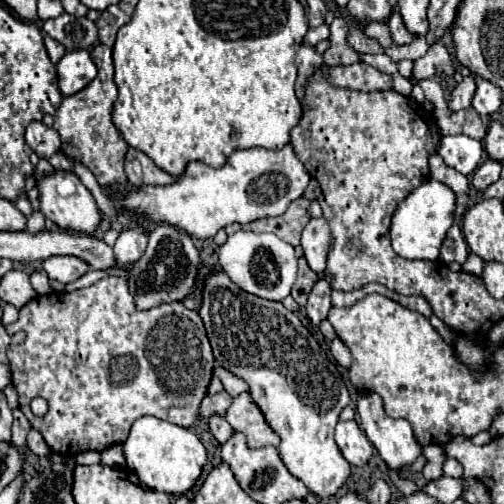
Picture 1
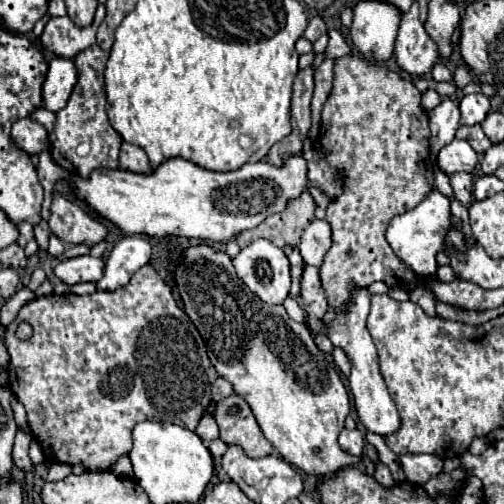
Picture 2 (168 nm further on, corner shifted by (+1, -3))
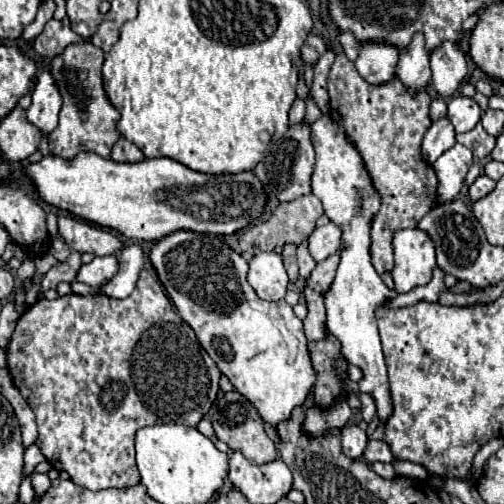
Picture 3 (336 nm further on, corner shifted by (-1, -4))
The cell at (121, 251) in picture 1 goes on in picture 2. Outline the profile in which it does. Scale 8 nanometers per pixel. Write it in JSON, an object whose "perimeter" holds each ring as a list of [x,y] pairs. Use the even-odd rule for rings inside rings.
{"perimeter":[[[129,235],[117,241],[113,247],[107,263],[105,263],[105,275],[97,283],[99,291],[113,291],[121,289],[129,283],[133,273],[141,269],[145,263],[149,263],[151,257],[151,243],[141,235]]]}

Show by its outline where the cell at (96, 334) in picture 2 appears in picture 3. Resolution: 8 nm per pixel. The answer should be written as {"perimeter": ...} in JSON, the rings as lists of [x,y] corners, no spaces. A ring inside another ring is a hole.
{"perimeter":[[[143,270],[139,276],[139,282],[133,290],[131,296],[117,300],[109,298],[105,294],[89,294],[89,296],[77,296],[77,294],[67,294],[55,300],[37,300],[35,306],[27,308],[23,316],[17,320],[17,326],[11,334],[11,342],[7,346],[7,370],[13,378],[13,384],[19,388],[21,396],[27,400],[31,410],[35,412],[37,418],[37,446],[41,448],[43,456],[47,462],[57,468],[65,470],[71,480],[83,488],[89,490],[101,490],[101,488],[127,488],[139,484],[139,470],[135,464],[135,432],[145,426],[155,426],[155,424],[183,424],[183,426],[197,426],[199,420],[207,414],[211,408],[217,390],[219,390],[219,378],[221,372],[217,364],[209,358],[209,354],[201,348],[195,332],[183,318],[177,314],[171,298],[167,296],[163,284],[159,282],[155,270]]]}

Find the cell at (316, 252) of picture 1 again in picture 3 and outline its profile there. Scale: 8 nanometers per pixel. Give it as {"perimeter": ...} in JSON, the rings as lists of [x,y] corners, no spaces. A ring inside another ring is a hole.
{"perimeter":[[[333,222],[325,226],[317,226],[309,236],[309,252],[315,262],[323,262],[331,254],[339,250],[341,244],[341,230]]]}

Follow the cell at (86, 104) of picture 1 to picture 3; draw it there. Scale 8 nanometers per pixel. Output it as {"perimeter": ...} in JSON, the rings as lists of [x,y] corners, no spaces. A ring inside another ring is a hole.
{"perimeter":[[[87,44],[67,46],[67,50],[53,58],[51,72],[55,74],[59,92],[63,94],[63,108],[59,112],[59,126],[49,134],[49,148],[51,154],[71,160],[79,152],[93,151],[103,158],[111,156],[115,142],[121,138],[117,132],[119,112],[111,106],[101,78],[103,66],[103,50]]]}

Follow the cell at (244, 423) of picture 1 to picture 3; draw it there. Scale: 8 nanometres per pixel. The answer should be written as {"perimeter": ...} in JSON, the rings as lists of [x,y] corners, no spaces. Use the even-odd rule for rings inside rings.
{"perimeter":[[[233,390],[233,392],[221,394],[221,398],[217,400],[217,406],[213,410],[211,422],[213,422],[217,438],[221,442],[225,442],[231,450],[241,450],[243,456],[251,464],[267,464],[267,462],[273,462],[277,458],[277,448],[265,432],[265,422],[257,414],[255,406],[247,398],[243,398],[239,392]]]}

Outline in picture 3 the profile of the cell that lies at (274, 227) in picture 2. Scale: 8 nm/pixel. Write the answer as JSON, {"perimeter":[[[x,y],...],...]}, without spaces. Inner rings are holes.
{"perimeter":[[[313,194],[301,196],[297,200],[291,200],[291,202],[281,202],[267,220],[251,224],[243,230],[243,234],[239,238],[239,246],[241,246],[241,250],[247,250],[251,254],[257,254],[263,250],[273,250],[279,244],[299,246],[311,236],[311,230],[315,230],[315,222],[321,214],[323,214],[323,206],[321,206],[319,198]]]}

